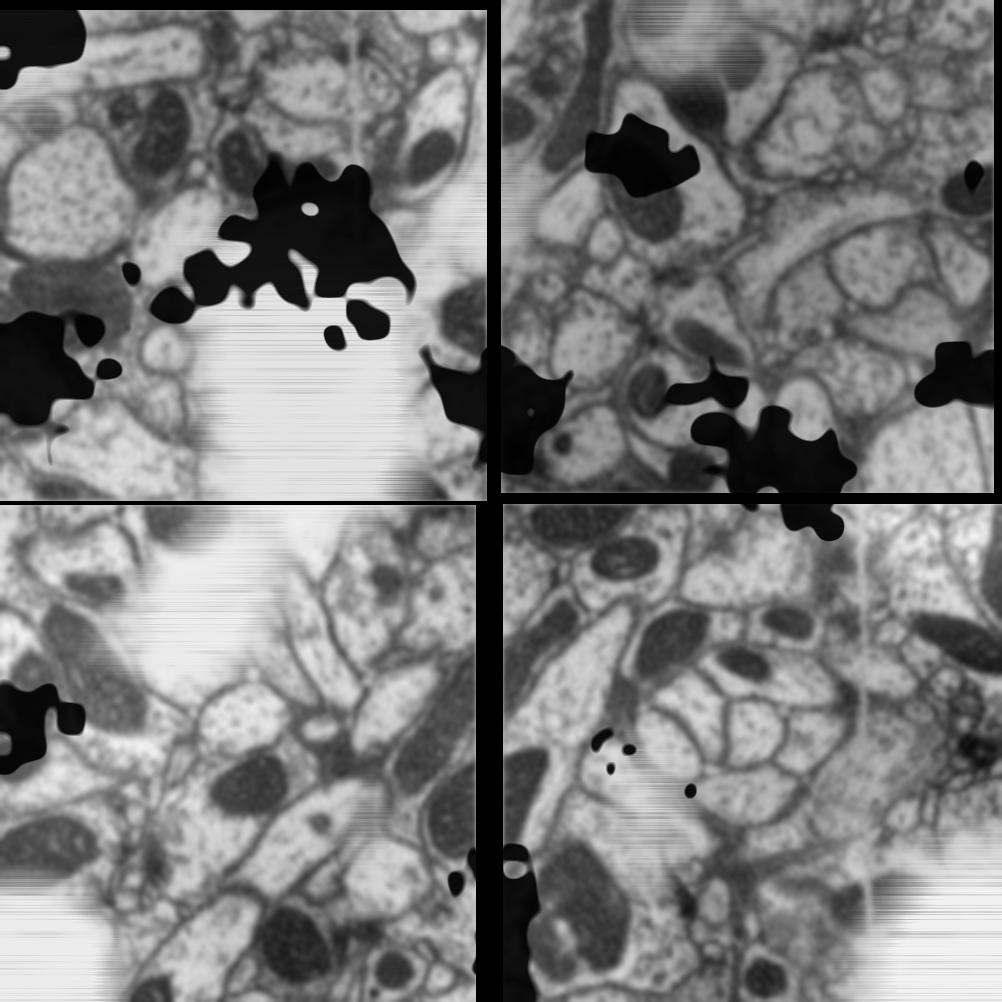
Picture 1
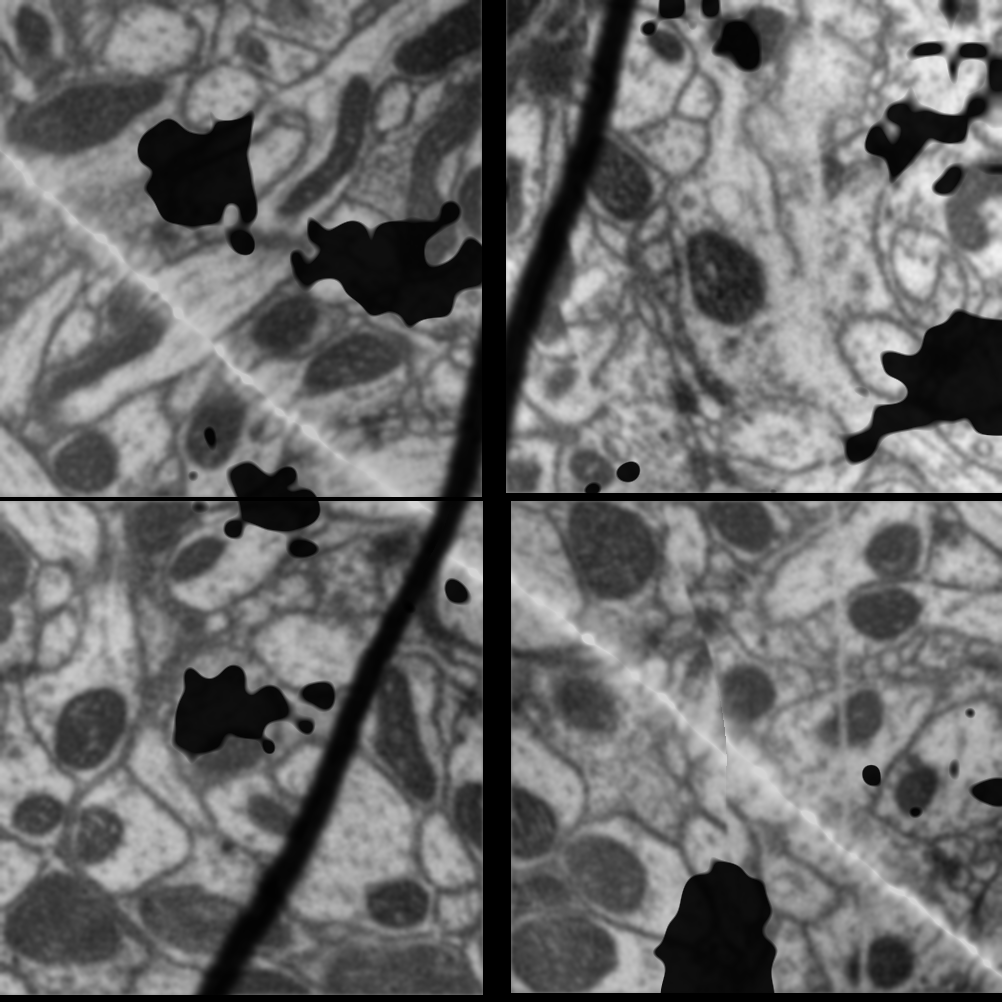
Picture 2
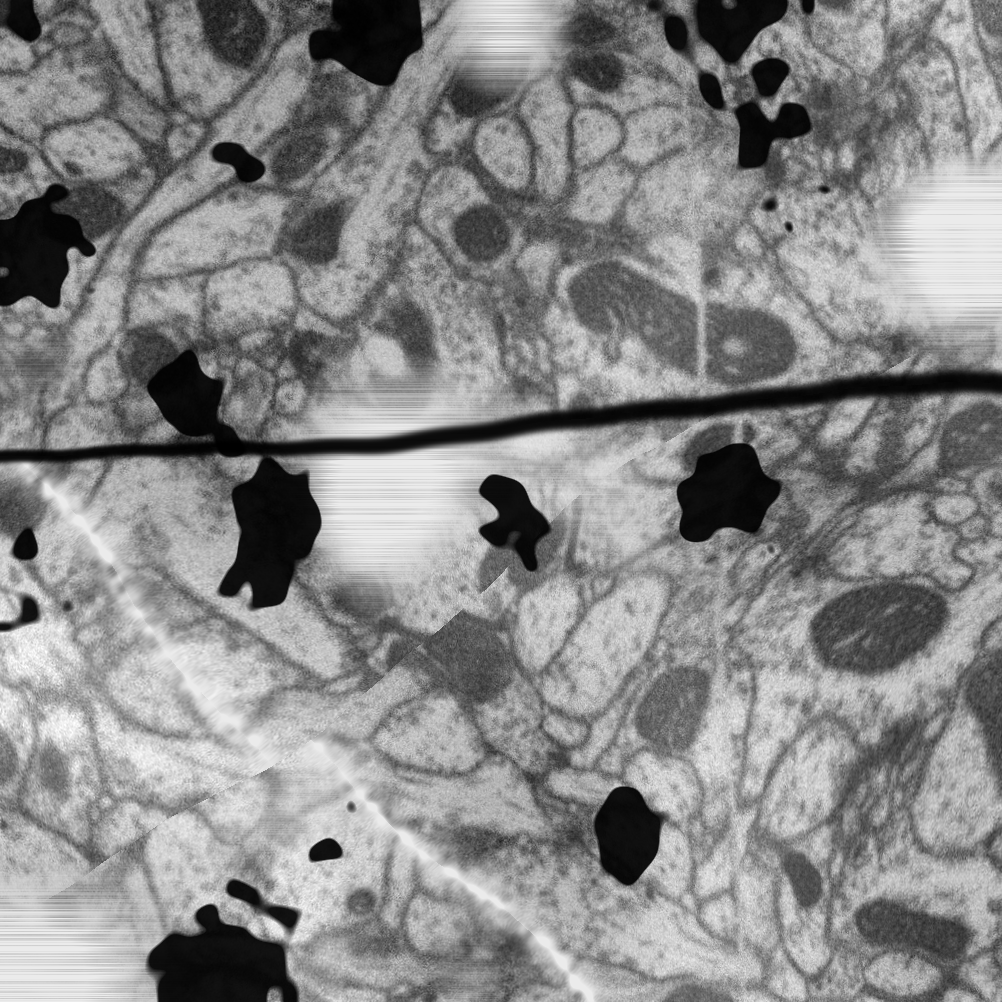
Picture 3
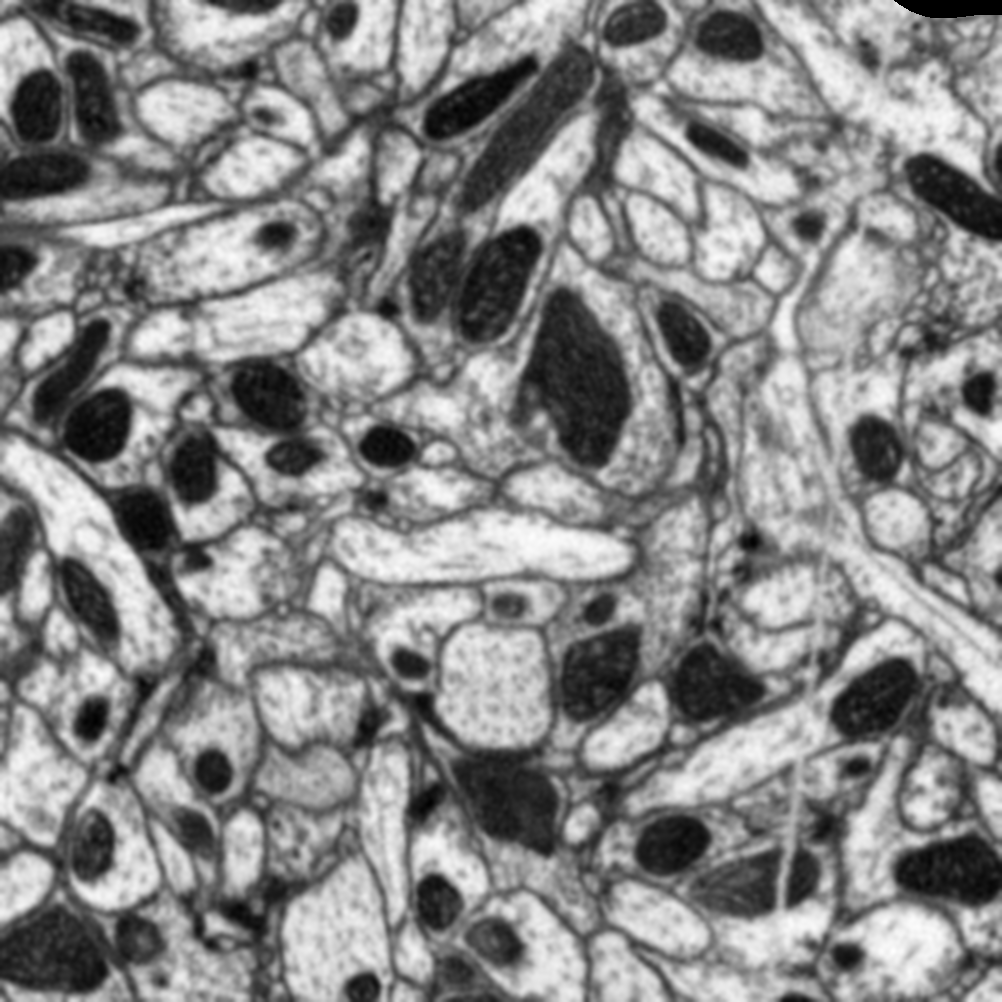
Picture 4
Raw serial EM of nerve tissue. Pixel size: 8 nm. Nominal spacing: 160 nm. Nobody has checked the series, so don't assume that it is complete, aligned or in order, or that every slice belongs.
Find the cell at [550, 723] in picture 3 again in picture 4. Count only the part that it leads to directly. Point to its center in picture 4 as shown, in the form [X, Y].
[583, 821]

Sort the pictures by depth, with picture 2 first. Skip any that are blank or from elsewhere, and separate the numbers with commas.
2, 4, 1, 3

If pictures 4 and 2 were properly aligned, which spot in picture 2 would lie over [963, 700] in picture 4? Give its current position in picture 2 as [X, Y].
[989, 540]

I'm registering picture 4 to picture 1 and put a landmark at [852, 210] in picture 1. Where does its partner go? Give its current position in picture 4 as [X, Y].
[292, 656]

